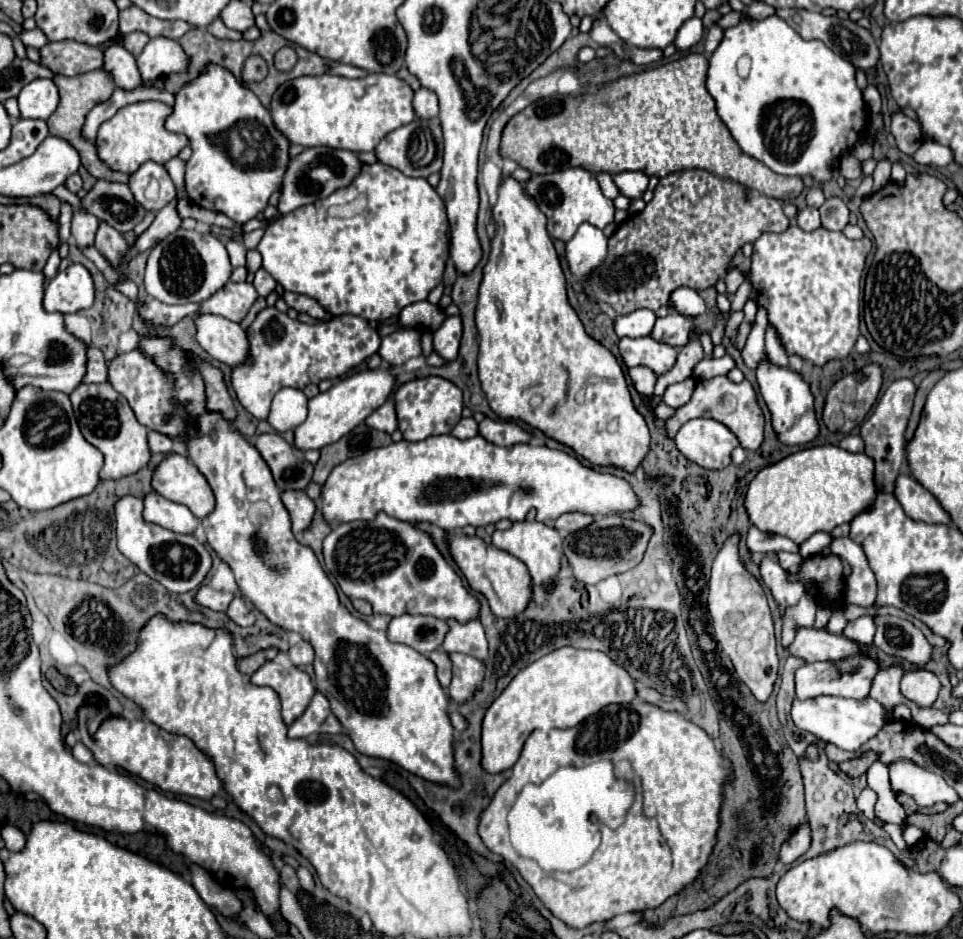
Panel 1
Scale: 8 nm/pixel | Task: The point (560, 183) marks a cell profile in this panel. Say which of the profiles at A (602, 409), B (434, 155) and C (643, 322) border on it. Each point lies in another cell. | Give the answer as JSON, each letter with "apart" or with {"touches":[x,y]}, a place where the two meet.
{"A":{"touches":[539,209]},"B":"apart","C":"apart"}

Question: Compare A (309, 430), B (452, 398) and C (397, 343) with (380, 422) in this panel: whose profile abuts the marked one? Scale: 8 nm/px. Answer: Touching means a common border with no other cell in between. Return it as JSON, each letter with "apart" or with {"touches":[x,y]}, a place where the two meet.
{"A":{"touches":[375,408]},"B":{"touches":[395,411]},"C":"apart"}

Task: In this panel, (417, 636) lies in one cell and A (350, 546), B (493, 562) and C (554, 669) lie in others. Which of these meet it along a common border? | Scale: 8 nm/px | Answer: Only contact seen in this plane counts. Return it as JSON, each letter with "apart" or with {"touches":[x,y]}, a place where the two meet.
{"A":{"touches":[420,614]},"B":"apart","C":"apart"}

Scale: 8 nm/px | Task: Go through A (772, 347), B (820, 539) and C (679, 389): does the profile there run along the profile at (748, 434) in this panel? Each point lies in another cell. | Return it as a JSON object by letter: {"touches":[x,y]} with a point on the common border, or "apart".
{"A":"apart","B":"apart","C":{"touches":[689,398]}}

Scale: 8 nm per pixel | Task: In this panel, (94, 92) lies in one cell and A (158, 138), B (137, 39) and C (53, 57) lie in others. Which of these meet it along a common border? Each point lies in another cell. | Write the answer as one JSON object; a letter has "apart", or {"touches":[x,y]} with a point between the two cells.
{"A":{"touches":[106,163]},"B":"apart","C":{"touches":[80,73]}}

